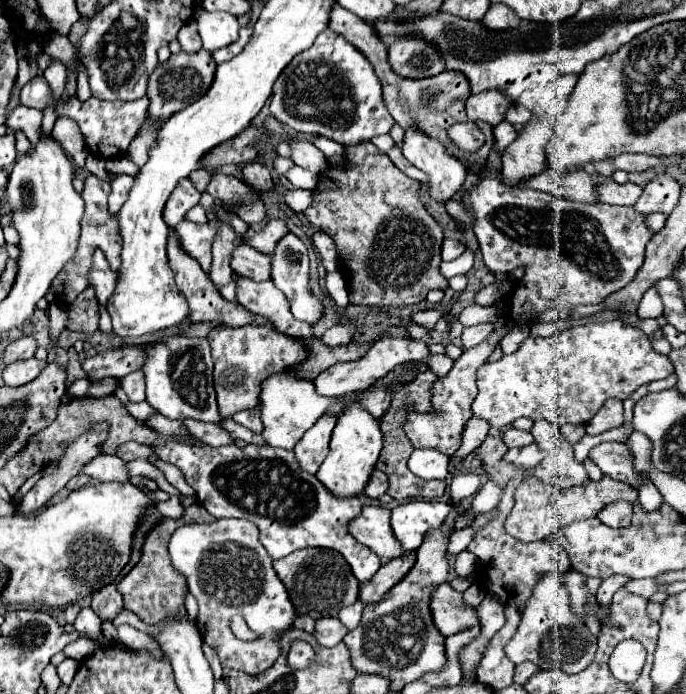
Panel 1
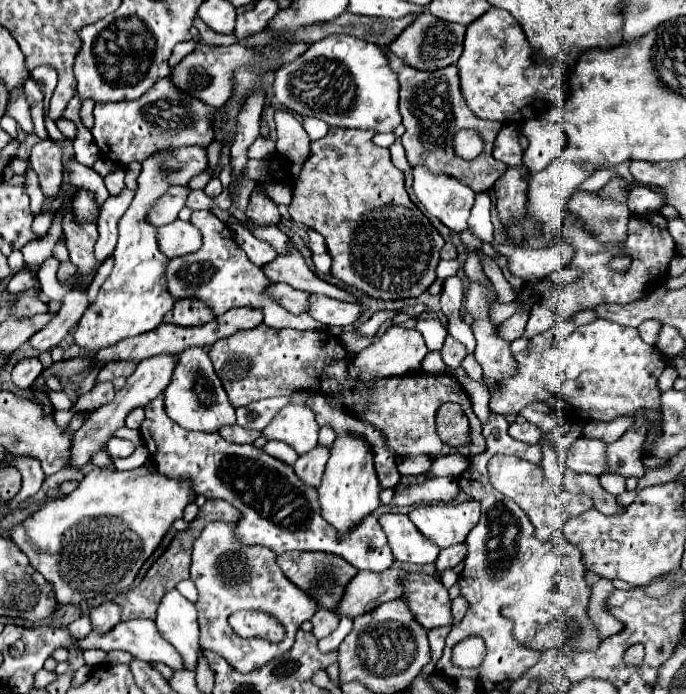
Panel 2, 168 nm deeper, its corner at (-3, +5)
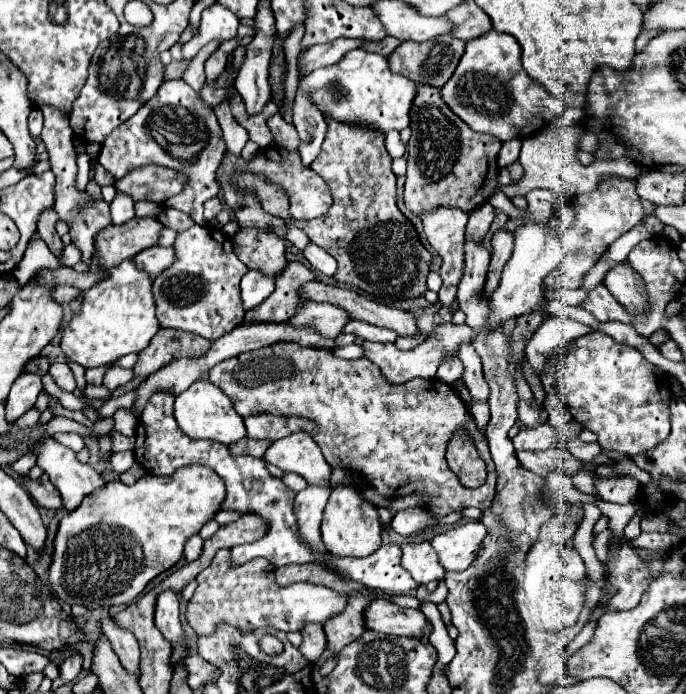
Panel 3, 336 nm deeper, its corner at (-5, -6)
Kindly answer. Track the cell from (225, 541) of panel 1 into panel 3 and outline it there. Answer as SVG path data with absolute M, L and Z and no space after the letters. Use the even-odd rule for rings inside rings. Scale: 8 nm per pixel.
M226 548L216 552L210 566L204 568L196 580L198 588L188 602L186 618L198 636L212 634L220 622L228 622L244 632L264 626L274 626L282 632L296 632L310 622L326 622L328 618L340 614L348 604L346 594L332 592L324 586L292 584L280 588L274 580L274 566L264 558L250 560L242 566L232 566L226 562Z

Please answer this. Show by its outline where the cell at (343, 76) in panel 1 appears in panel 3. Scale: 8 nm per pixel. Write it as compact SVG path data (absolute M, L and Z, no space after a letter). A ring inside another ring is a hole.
M364 48L348 52L338 64L306 74L300 86L314 98L322 114L348 124L364 124L382 134L388 130L402 130L410 124L408 112L416 96L416 84L412 80L390 72L384 56Z

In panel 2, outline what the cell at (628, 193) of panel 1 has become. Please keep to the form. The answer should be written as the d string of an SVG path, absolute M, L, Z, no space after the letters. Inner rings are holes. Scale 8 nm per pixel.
M632 185L628 187L628 195L626 195L626 205L632 213L640 215L646 211L658 211L664 203L662 199L650 191L646 185Z

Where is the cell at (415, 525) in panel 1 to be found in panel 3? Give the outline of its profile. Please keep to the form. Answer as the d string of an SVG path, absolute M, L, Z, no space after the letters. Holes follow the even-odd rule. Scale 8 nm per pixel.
M466 522L456 524L448 532L438 534L430 544L436 550L444 570L462 572L476 558L486 534L488 530L482 522Z

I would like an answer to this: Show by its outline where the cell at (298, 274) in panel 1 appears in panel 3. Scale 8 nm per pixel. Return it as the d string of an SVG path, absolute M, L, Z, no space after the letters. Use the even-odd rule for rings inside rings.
M352 320L350 324L346 324L344 332L354 334L354 336L368 340L368 342L394 342L396 340L396 334L392 330L376 328L372 324L364 324L364 322L358 322L358 320Z

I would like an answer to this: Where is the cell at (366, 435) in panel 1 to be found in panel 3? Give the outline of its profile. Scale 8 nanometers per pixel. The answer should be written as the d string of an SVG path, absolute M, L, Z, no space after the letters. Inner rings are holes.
M338 486L332 490L322 520L322 540L332 556L352 556L352 558L370 556L372 552L376 552L376 548L380 548L382 542L380 532L382 526L376 508L370 502L366 502L356 488Z

